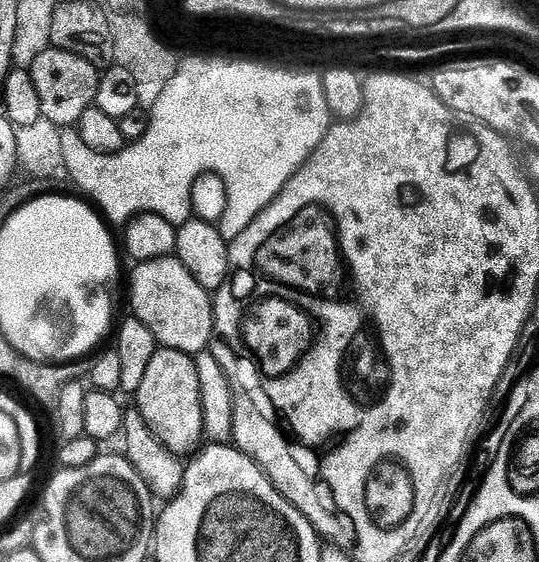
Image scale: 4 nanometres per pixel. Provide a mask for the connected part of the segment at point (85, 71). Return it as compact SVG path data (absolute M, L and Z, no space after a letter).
M50 47L36 57L35 63L29 67L29 73L40 97L45 122L54 123L60 129L70 129L80 121L80 117L84 117L84 109L95 106L100 71L84 57L62 51L59 47Z

